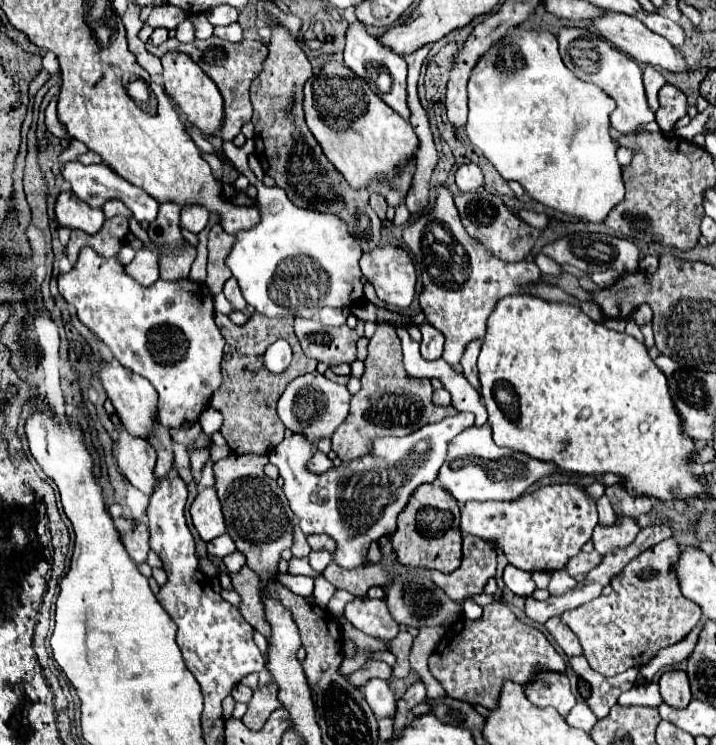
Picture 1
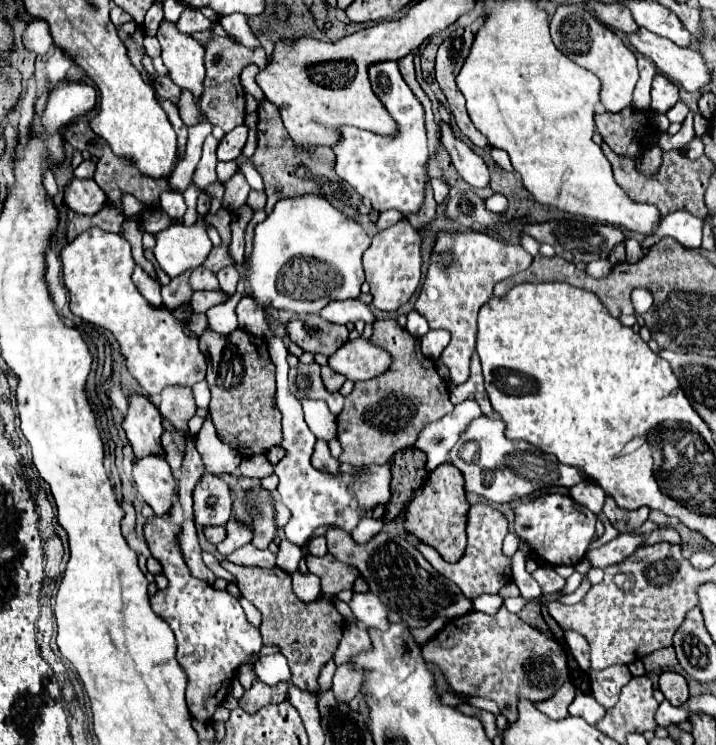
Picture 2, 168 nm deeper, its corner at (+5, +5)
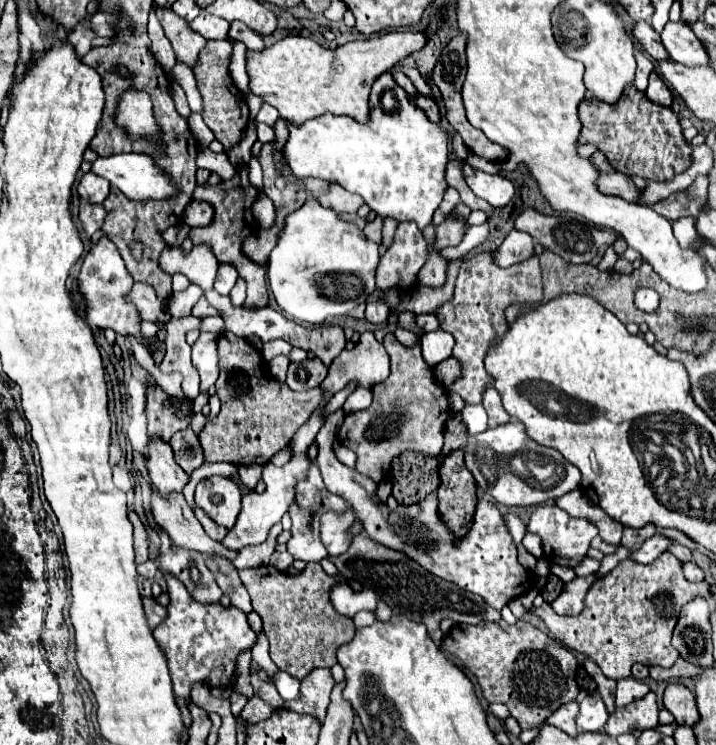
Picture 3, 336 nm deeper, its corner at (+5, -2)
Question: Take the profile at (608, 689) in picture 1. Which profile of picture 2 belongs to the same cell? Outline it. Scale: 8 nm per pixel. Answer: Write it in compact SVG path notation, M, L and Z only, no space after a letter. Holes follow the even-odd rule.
M609 666L605 670L589 670L589 678L593 682L593 698L603 706L603 708L611 708L617 702L619 690L631 680L631 674L627 670L627 666Z

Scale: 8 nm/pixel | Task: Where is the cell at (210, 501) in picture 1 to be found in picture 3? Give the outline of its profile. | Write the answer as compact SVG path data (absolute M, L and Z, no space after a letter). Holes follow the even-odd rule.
M209 477L199 481L195 491L197 505L217 523L231 529L241 511L241 489L229 477Z

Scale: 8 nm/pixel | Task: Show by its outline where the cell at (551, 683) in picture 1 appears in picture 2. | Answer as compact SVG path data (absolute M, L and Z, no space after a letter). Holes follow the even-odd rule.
M565 682L551 698L537 702L535 706L549 718L565 718L569 716L567 706L573 702L573 698L575 698L575 686L571 682Z

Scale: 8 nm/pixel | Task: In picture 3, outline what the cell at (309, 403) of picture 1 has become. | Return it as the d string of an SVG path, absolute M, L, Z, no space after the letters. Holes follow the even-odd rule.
M307 357L299 363L289 363L287 371L287 385L293 391L309 391L319 387L327 375L327 367L317 357Z

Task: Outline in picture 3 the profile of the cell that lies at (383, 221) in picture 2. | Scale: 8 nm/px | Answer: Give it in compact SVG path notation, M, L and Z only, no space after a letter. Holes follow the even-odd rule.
M375 217L373 221L369 221L367 225L365 225L365 233L367 233L367 237L371 239L371 241L375 241L375 243L381 243L381 227L383 227L383 219L381 217Z

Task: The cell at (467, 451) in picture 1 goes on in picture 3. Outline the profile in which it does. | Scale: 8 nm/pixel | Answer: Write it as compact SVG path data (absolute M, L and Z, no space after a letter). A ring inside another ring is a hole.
M511 421L495 429L487 429L481 435L469 437L465 447L465 463L477 479L479 489L495 497L501 505L539 505L553 501L581 483L581 473L575 465L563 459L557 449L539 445L525 433L525 425Z

